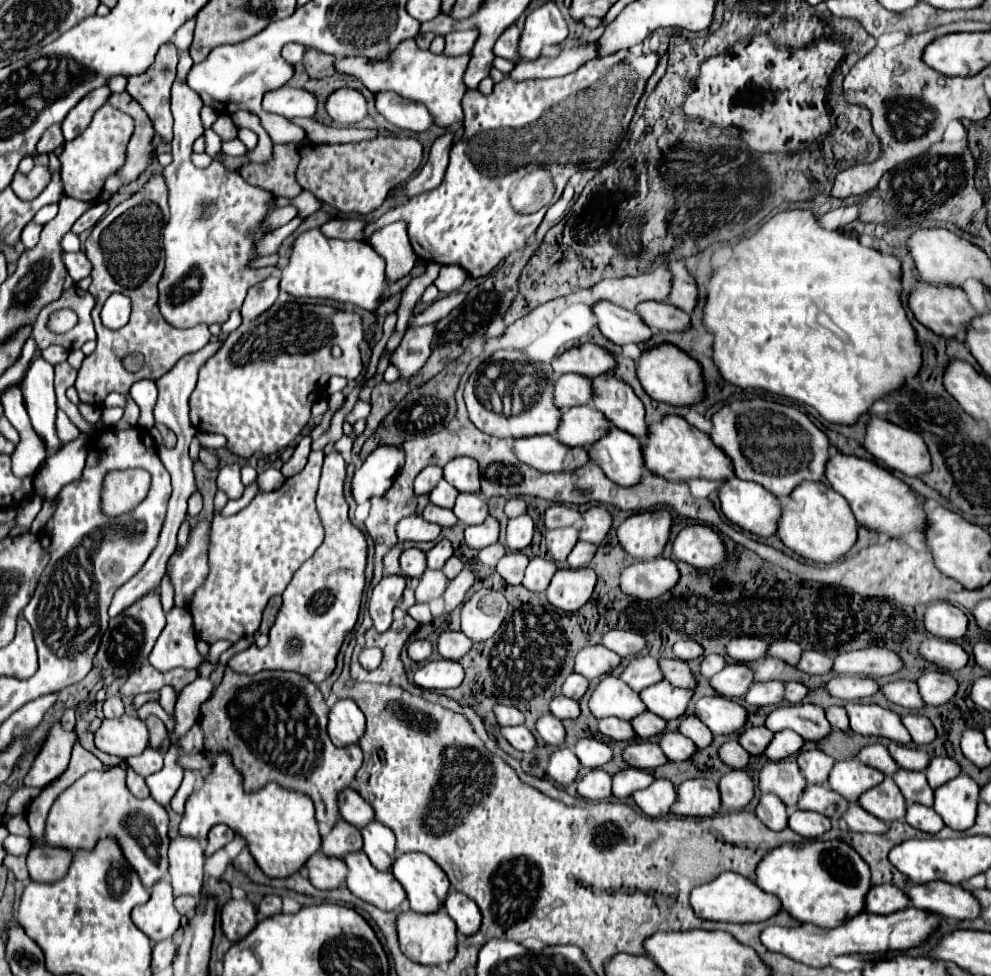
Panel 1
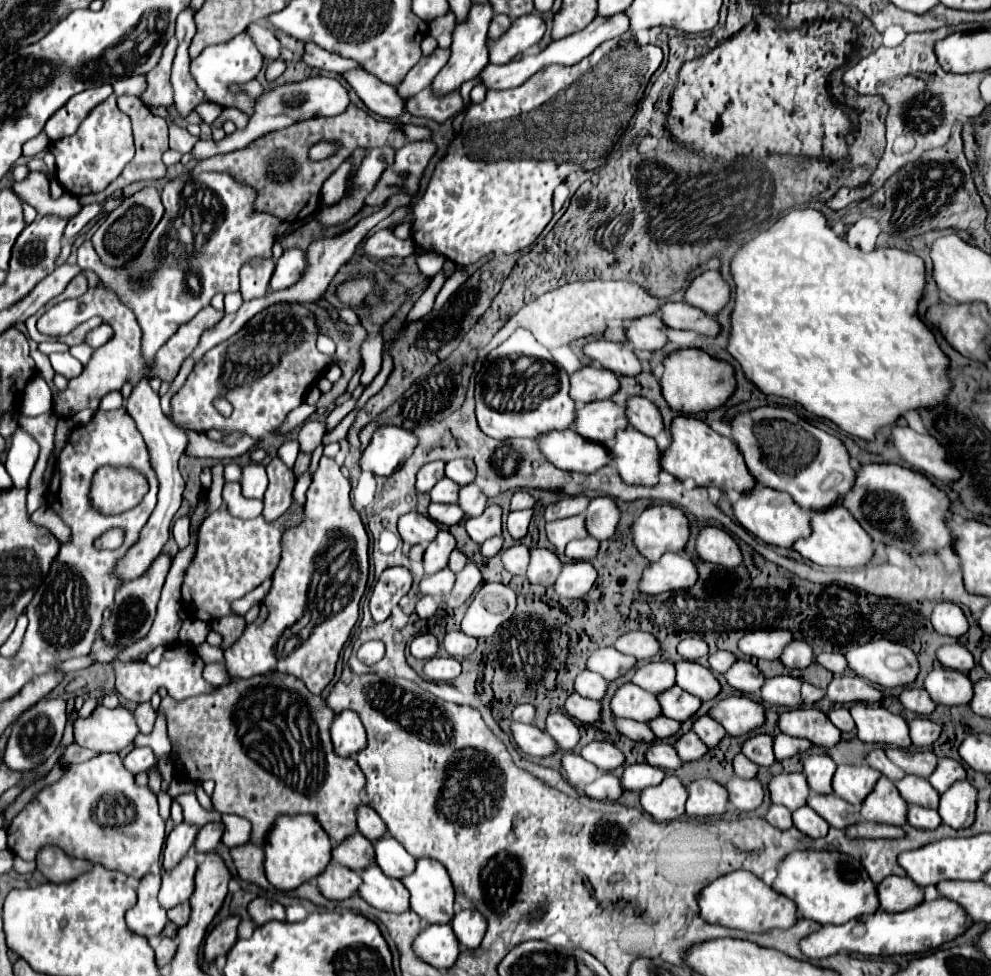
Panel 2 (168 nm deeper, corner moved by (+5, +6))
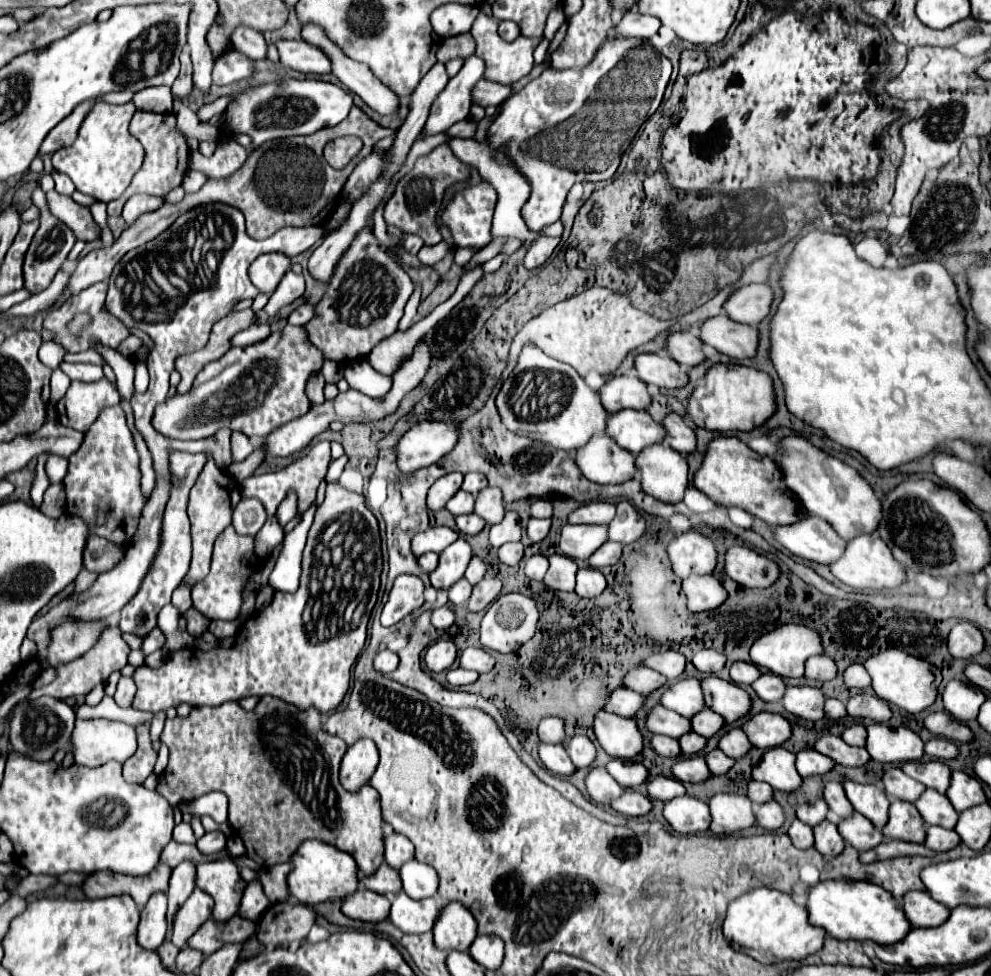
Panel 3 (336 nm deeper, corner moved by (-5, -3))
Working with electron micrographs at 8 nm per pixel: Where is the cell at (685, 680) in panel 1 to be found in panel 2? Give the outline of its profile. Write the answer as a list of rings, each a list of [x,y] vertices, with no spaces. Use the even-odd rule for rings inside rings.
[[[688,660],[676,662],[676,672],[678,672],[676,674],[676,684],[682,690],[698,696],[702,702],[714,700],[722,690],[720,682],[710,672],[710,668],[700,666],[698,662],[688,662]]]

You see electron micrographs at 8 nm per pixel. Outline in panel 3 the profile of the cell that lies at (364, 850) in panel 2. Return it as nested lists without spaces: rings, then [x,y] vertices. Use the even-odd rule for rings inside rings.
[[[382,863],[382,865],[376,869],[376,873],[372,873],[372,875],[360,873],[360,875],[358,875],[358,881],[360,881],[364,887],[368,887],[368,889],[372,889],[372,891],[376,891],[376,893],[382,893],[382,895],[388,895],[388,893],[394,893],[396,889],[402,889],[402,887],[400,887],[400,875],[398,875],[398,871],[392,869],[392,867],[386,865],[386,863]]]

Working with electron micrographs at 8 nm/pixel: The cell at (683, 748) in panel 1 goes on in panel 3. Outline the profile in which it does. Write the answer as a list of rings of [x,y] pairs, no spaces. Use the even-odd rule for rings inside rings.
[[[714,749],[714,751],[706,753],[704,759],[706,759],[706,765],[708,765],[708,769],[710,769],[712,775],[722,775],[722,773],[728,771],[728,767],[732,767],[732,763],[734,763],[734,759],[726,757],[720,749]]]

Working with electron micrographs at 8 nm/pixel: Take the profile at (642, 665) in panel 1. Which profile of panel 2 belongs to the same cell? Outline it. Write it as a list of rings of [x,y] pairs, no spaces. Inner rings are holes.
[[[648,662],[646,666],[636,670],[632,682],[652,694],[660,694],[662,690],[670,690],[670,686],[676,684],[674,664],[672,662]]]

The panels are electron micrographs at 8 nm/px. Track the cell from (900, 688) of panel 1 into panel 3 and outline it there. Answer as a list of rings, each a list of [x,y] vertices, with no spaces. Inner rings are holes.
[[[946,711],[930,713],[924,719],[924,725],[926,725],[926,729],[930,733],[940,735],[940,737],[946,737],[946,739],[952,739],[952,741],[970,741],[972,739],[972,731],[964,723],[958,723]]]

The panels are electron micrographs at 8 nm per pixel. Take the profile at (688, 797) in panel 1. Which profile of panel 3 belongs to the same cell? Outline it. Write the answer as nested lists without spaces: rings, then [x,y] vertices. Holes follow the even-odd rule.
[[[714,795],[710,799],[710,831],[714,835],[748,829],[754,823],[752,801],[746,795]]]

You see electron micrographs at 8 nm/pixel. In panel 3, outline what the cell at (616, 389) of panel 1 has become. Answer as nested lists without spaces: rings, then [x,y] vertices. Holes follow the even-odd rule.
[[[668,413],[662,421],[664,429],[666,429],[666,437],[664,443],[680,453],[690,453],[696,447],[696,435],[692,431],[692,427],[688,427],[680,415],[676,413]]]

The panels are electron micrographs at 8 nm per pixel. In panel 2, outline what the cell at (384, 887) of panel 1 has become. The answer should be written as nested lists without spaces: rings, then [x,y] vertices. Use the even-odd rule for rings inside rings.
[[[370,866],[362,872],[362,886],[360,886],[360,896],[374,908],[392,912],[392,914],[402,914],[410,910],[408,904],[408,890],[400,880],[388,878],[378,870],[378,866]]]

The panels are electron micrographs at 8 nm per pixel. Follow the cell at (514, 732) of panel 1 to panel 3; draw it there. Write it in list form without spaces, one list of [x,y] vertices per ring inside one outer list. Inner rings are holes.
[[[540,743],[538,755],[540,755],[540,761],[544,763],[544,767],[548,771],[552,771],[554,775],[570,775],[576,771],[576,767],[572,765],[564,745],[560,745],[560,743],[556,743],[556,745]]]

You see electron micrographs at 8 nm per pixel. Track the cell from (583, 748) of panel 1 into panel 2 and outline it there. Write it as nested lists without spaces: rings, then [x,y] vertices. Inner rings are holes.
[[[592,742],[592,744],[582,748],[580,756],[586,758],[588,762],[596,764],[604,772],[610,772],[610,770],[624,766],[624,760],[626,760],[624,754],[616,746],[612,746],[610,742]]]

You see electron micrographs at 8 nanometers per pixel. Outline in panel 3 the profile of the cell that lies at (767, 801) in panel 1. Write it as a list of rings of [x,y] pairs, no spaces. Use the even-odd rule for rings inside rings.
[[[794,819],[790,829],[788,829],[788,837],[792,839],[792,843],[798,847],[798,849],[808,849],[814,845],[814,835],[812,835],[812,827],[808,827],[806,823]]]

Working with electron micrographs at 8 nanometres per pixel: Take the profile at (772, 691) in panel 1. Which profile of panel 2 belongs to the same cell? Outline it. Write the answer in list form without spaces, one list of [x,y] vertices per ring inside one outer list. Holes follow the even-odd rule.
[[[774,676],[766,680],[766,684],[760,690],[760,696],[762,696],[762,702],[796,708],[800,706],[800,686],[802,686],[802,680],[798,678]]]

